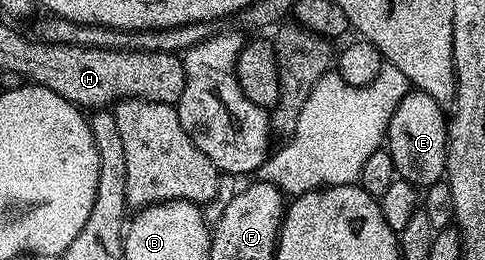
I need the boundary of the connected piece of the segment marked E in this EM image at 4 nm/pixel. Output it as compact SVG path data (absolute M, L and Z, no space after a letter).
M415 88L409 89L408 94L402 96L398 108L394 108L394 116L390 116L386 148L394 160L397 175L405 178L411 186L427 188L445 177L448 122L434 96Z

